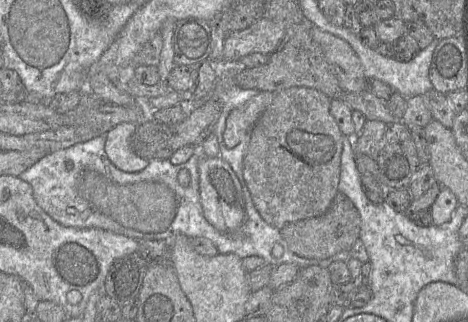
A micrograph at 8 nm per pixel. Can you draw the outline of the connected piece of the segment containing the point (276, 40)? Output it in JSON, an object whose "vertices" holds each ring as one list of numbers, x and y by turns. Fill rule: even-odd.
{"vertices":[[264,16,244,30,228,33,223,46,223,64,237,65,242,57,252,53,271,55,285,36,286,28]]}

